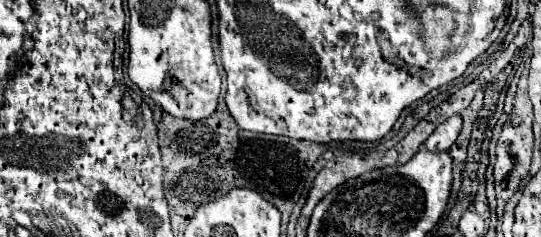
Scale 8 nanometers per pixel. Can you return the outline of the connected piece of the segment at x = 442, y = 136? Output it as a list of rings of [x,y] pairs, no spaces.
[[[454,115],[448,121],[444,121],[442,125],[436,127],[436,131],[426,139],[424,147],[428,151],[432,151],[432,153],[448,151],[454,145],[454,141],[458,139],[460,129],[462,129],[462,117],[460,115]]]

